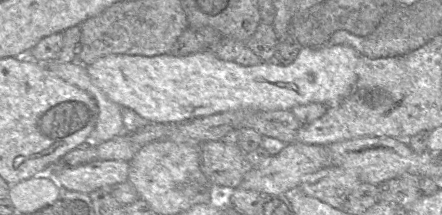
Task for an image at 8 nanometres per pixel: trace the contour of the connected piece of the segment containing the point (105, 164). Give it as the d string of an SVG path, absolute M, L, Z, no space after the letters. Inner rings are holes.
M94 160L76 167L54 167L46 175L51 176L62 189L89 194L96 189L128 181L129 168L130 164L126 161Z

